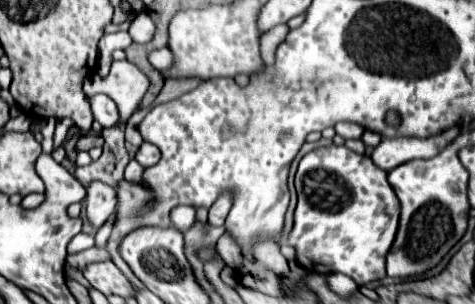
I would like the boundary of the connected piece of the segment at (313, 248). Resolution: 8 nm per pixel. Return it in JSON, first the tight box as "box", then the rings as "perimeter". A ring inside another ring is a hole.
{"box":[288,146,400,286],"perimeter":[[[346,146],[316,148],[300,160],[296,172],[296,192],[298,206],[294,212],[294,228],[290,232],[288,244],[296,248],[298,262],[306,270],[320,274],[342,272],[354,278],[358,286],[386,278],[386,254],[398,230],[400,202],[386,180],[386,172],[380,170],[372,158],[350,152]]]}

